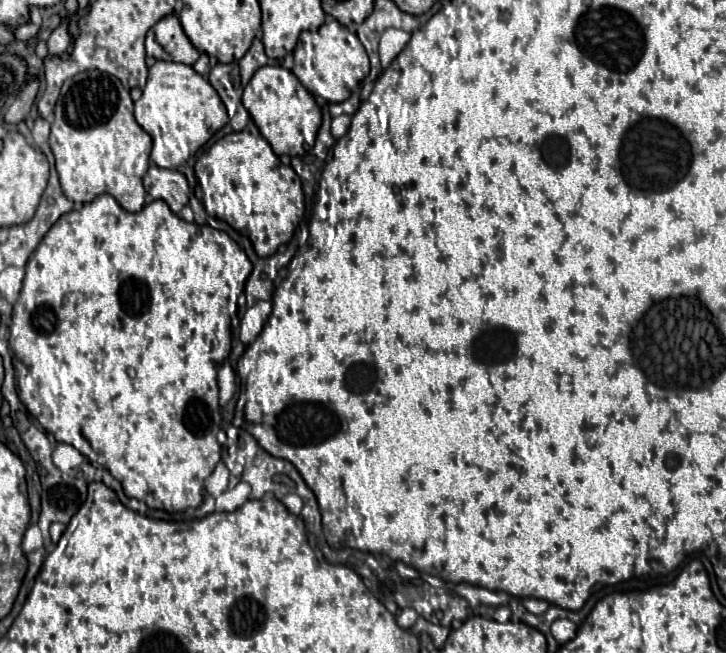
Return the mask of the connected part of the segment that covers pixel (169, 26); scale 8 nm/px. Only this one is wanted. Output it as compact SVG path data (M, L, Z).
M172 12L160 18L146 36L146 54L156 60L172 60L182 64L194 64L200 52L192 46L190 38L180 26L178 14Z

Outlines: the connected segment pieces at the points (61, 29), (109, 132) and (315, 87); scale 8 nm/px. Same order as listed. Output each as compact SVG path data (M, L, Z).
M62 18L60 26L50 34L50 38L46 40L48 46L48 56L62 56L66 54L70 44L70 34L68 34L68 18Z
M88 70L62 84L49 145L68 200L86 204L100 194L112 194L124 210L142 210L146 200L142 178L150 166L152 138L134 120L130 92L116 76Z
M330 20L322 24L316 32L300 34L298 46L294 50L292 72L312 96L322 96L328 102L344 102L360 86L364 76L368 76L370 60L360 40L350 34L346 26L336 20Z

